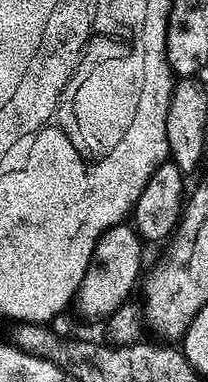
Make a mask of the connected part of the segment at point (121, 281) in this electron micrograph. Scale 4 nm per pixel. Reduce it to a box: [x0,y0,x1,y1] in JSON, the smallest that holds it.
[76,222,144,321]

